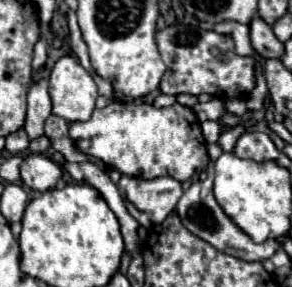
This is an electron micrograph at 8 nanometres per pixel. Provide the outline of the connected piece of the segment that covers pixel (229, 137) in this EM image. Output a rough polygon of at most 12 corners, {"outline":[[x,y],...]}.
{"outline":[[243,126],[223,132],[219,146],[223,152],[235,148],[237,138],[245,132]]}

